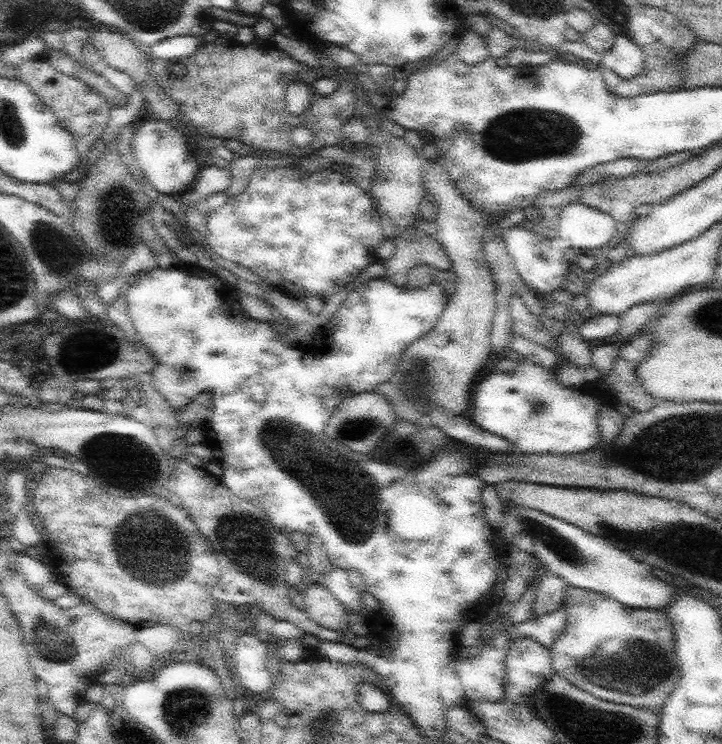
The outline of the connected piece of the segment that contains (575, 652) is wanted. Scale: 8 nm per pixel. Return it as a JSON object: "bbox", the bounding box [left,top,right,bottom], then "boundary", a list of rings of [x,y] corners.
{"bbox":[549,584,681,716],"boundary":[[[573,584],[568,585],[563,605],[567,610],[566,628],[549,649],[555,674],[602,700],[656,709],[661,716],[662,707],[681,677],[674,646],[674,629],[668,615],[664,611],[651,608],[627,607],[611,596],[578,588]]]}

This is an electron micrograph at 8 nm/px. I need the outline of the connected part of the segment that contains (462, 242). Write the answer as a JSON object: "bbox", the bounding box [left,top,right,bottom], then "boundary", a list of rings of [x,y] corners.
{"bbox":[388,159,499,425],"boundary":[[[438,159],[428,160],[425,178],[425,194],[431,194],[437,208],[434,222],[438,231],[434,235],[450,257],[457,285],[440,315],[439,323],[408,346],[388,382],[394,384],[400,394],[406,396],[418,410],[422,410],[424,423],[429,425],[428,408],[434,406],[442,408],[444,412],[452,412],[454,416],[469,414],[476,377],[494,352],[491,330],[497,309],[496,291],[483,246],[487,226],[499,218],[474,208],[456,188],[452,177]]]}

